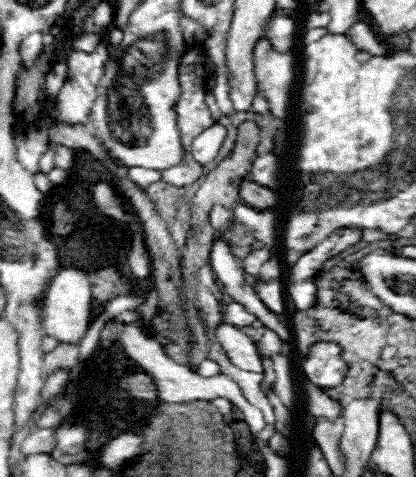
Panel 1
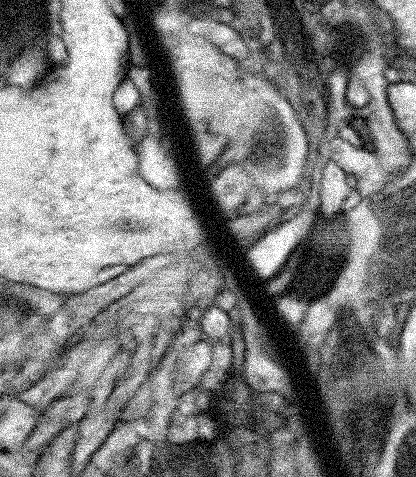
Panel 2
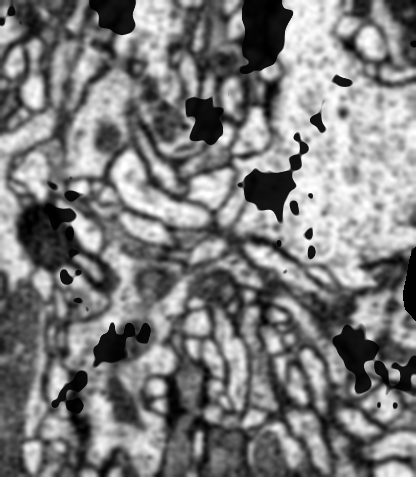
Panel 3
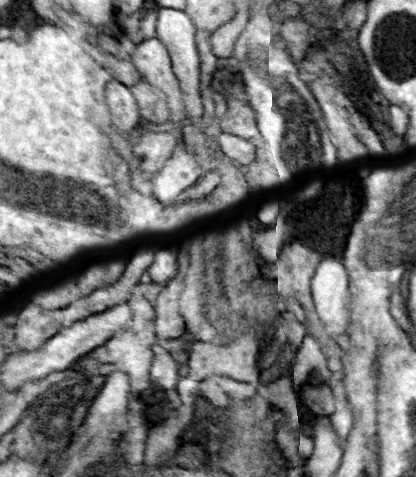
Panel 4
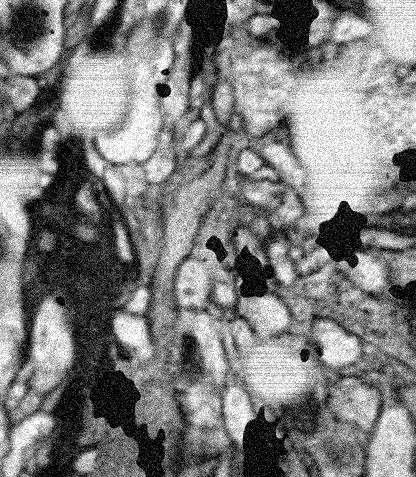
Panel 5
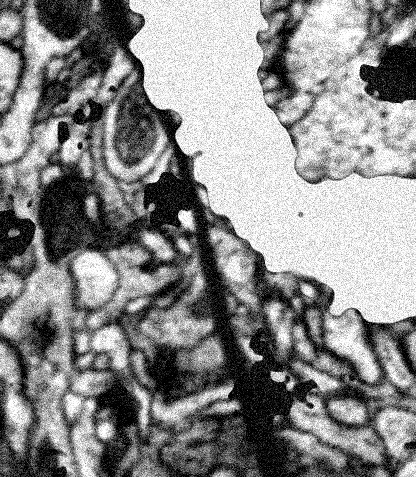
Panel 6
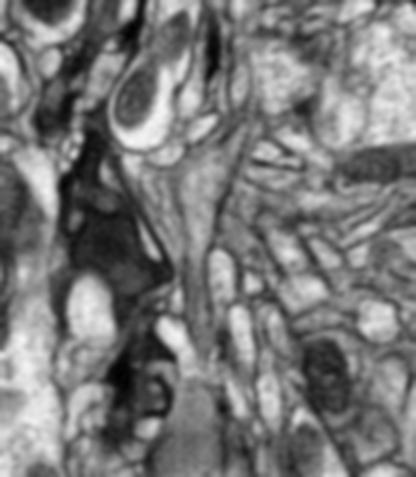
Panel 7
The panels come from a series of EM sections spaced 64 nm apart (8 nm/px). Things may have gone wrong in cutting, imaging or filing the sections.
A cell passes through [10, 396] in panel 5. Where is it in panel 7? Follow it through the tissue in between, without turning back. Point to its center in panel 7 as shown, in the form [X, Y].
[63, 364]

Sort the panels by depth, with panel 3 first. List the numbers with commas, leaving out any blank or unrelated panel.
3, 2, 6, 4, 1, 7, 5

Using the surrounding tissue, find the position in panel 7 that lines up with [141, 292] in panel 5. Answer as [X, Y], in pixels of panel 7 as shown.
[177, 292]

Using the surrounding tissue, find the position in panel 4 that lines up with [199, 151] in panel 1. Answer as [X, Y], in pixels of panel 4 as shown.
[243, 154]

